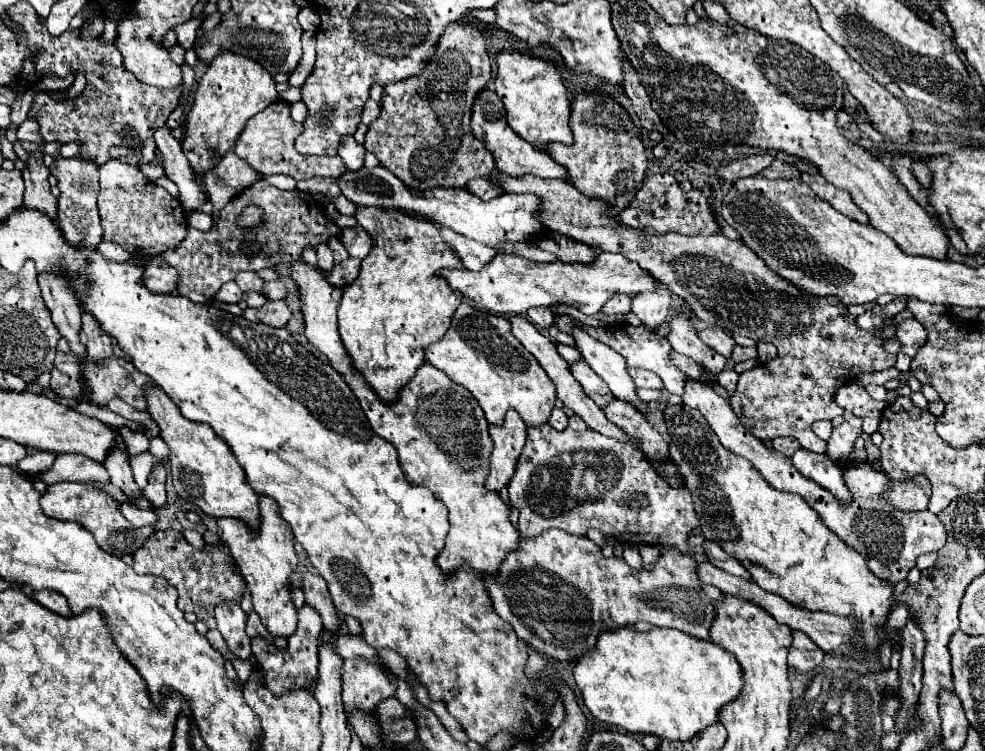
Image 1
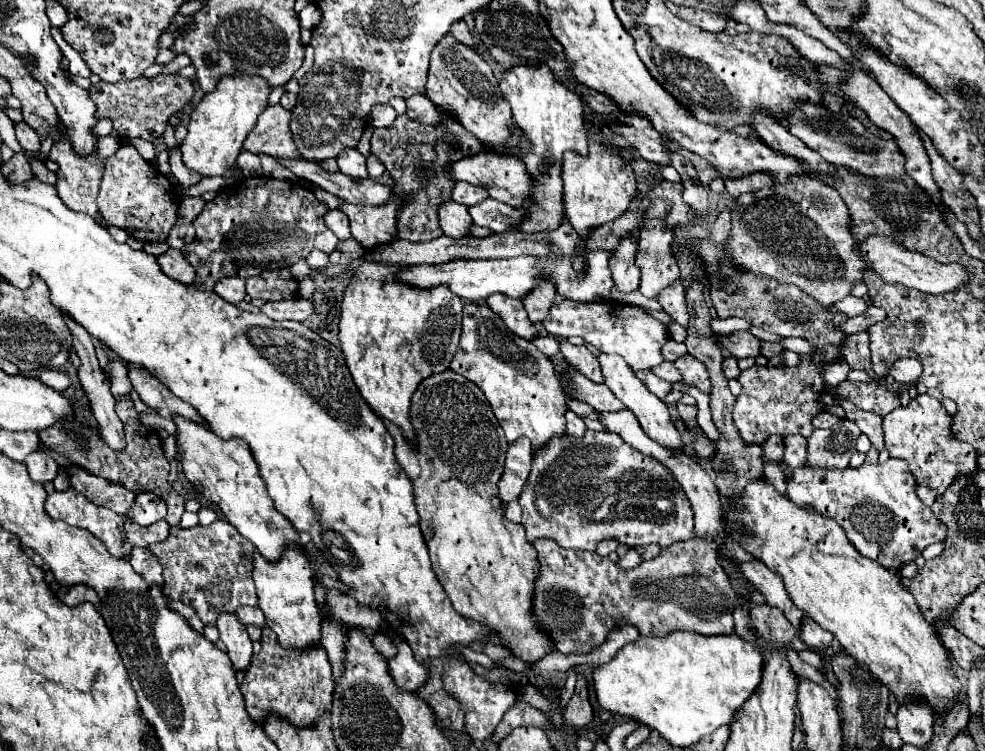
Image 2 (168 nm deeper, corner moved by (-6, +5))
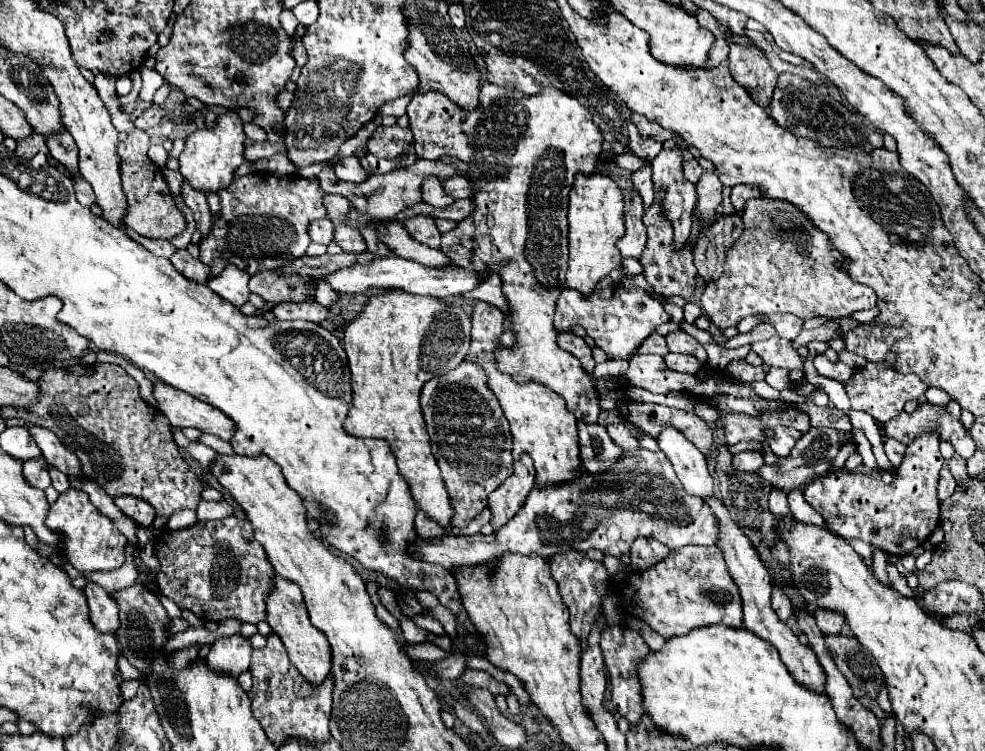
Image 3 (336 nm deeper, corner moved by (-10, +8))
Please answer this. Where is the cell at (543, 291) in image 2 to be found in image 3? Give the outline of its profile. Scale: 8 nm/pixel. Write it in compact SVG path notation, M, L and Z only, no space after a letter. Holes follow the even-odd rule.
M495 84L481 86L481 108L473 112L461 112L441 92L415 94L407 106L409 128L415 138L415 154L425 160L437 160L437 156L455 156L465 160L471 168L471 184L477 198L477 212L469 220L461 220L451 234L443 234L441 250L451 262L463 268L487 268L489 264L505 264L497 272L503 280L503 292L513 304L513 328L517 332L517 344L511 350L497 354L499 368L513 374L515 380L537 380L547 388L559 392L577 420L597 422L601 412L599 392L593 386L593 378L581 368L581 362L557 344L557 332L553 328L555 302L565 286L567 274L567 204L569 192L577 172L593 172L601 154L603 136L593 124L591 114L573 96L561 92L555 86L543 88L539 94L523 96L525 100L501 100L509 96L509 90Z

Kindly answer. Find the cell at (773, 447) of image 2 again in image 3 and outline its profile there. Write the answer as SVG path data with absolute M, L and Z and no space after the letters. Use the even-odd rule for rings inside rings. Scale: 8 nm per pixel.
M745 450L733 456L733 466L737 470L745 470L745 472L755 472L763 466L763 454L757 450Z

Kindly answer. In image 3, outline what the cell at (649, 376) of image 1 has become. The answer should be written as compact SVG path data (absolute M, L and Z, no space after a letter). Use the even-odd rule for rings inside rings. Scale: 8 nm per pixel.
M667 354L665 356L665 364L667 368L675 370L675 372L683 372L683 374L697 374L703 364L697 364L697 360L693 360L691 356L681 356L681 354Z

